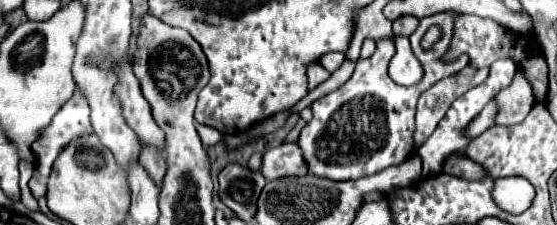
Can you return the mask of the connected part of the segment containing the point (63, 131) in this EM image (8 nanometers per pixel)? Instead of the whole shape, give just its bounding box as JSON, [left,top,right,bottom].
[34,88,90,180]

